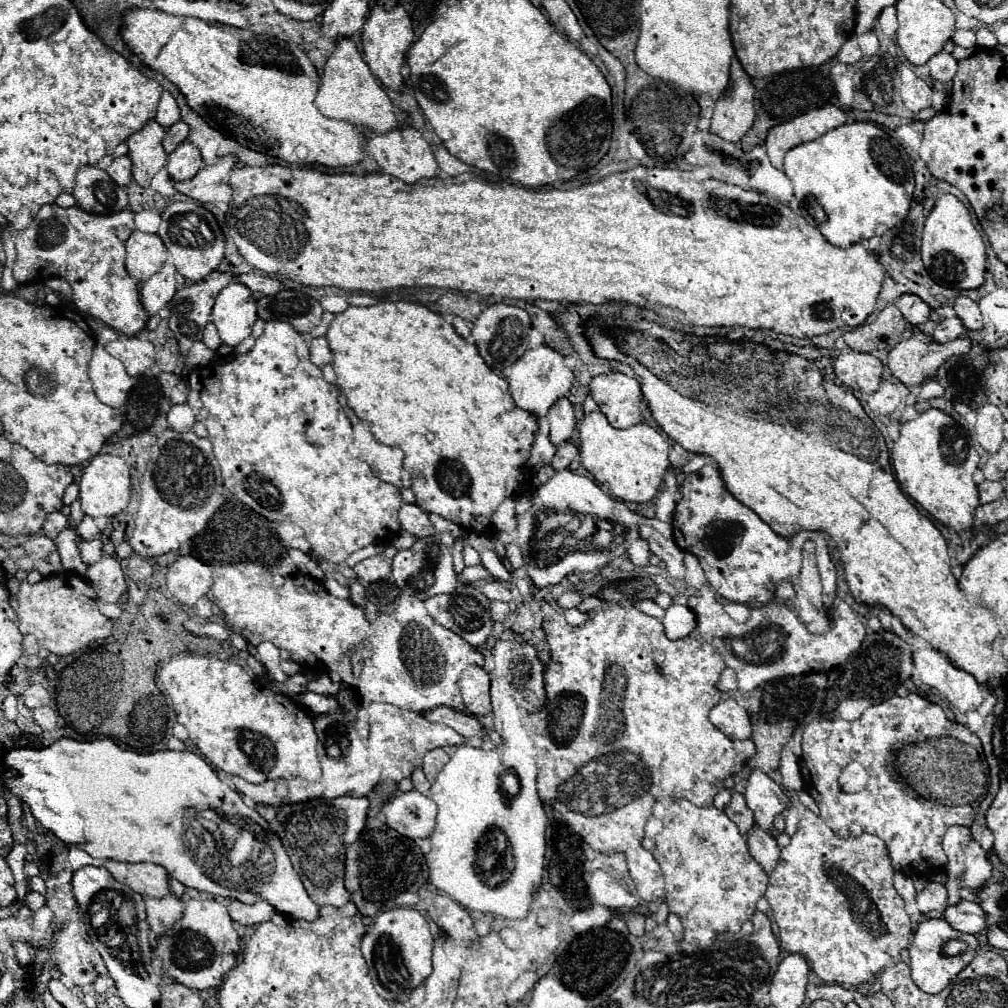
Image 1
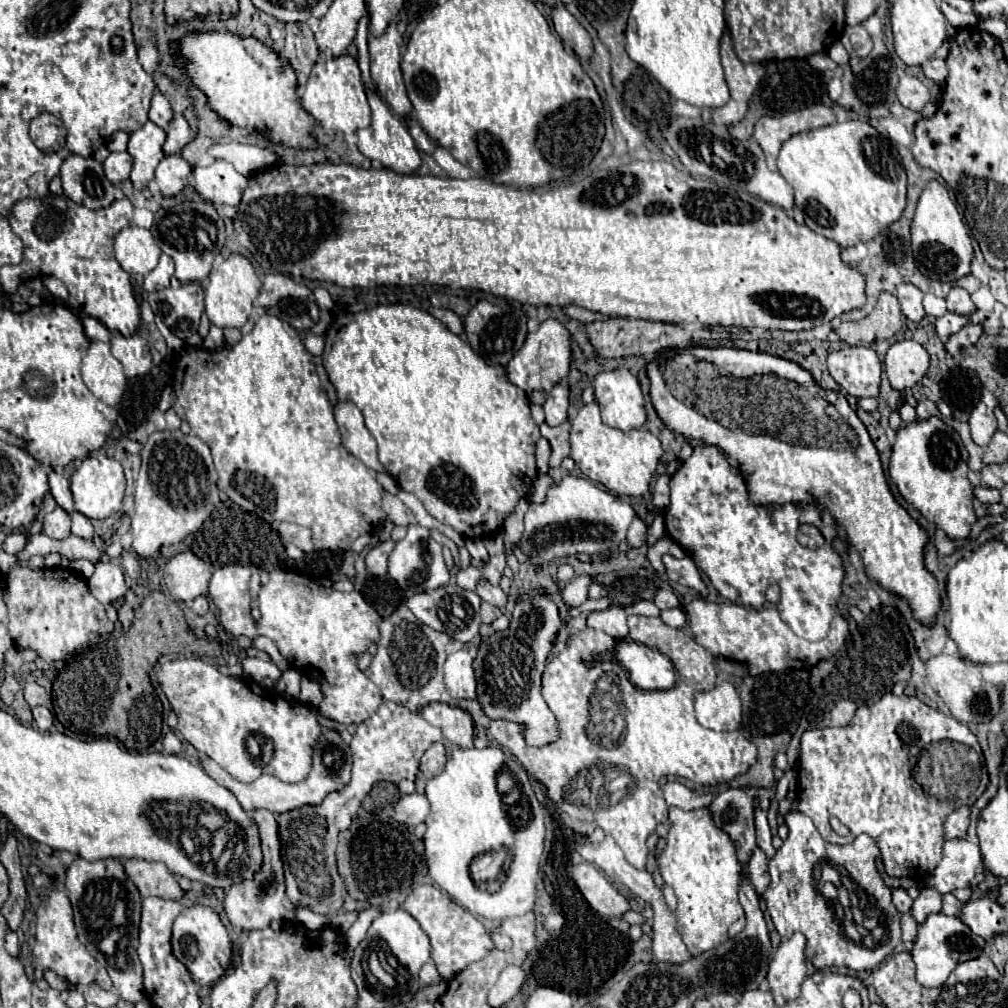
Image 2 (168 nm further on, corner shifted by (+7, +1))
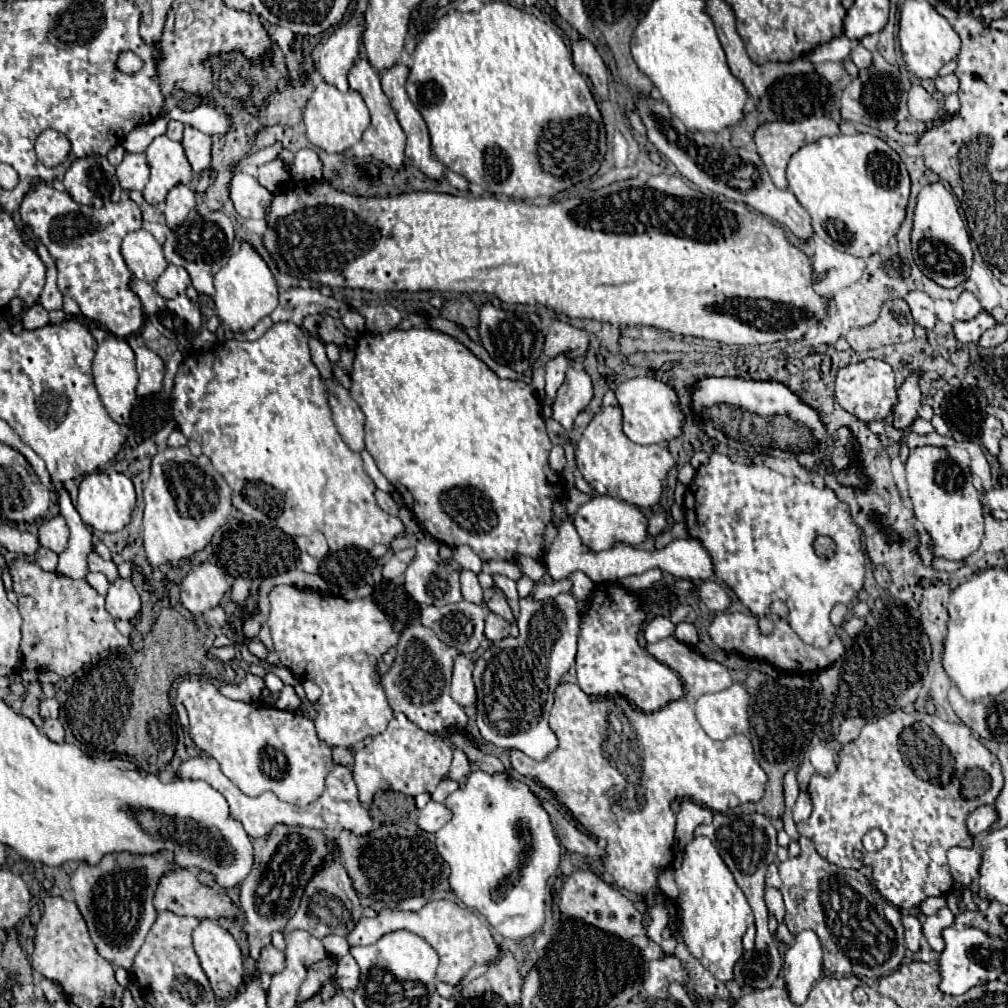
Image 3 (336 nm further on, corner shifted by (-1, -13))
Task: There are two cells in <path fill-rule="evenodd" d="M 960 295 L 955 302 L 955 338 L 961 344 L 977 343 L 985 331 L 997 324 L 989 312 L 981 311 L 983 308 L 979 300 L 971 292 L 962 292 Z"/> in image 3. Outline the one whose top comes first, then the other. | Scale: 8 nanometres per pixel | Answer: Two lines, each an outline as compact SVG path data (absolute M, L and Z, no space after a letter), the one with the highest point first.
M962 292L957 302L955 302L954 318L955 321L973 320L983 310L979 300L971 292Z
M982 311L973 320L954 321L953 330L957 343L977 343L980 336L995 325L997 324L993 316L989 312Z

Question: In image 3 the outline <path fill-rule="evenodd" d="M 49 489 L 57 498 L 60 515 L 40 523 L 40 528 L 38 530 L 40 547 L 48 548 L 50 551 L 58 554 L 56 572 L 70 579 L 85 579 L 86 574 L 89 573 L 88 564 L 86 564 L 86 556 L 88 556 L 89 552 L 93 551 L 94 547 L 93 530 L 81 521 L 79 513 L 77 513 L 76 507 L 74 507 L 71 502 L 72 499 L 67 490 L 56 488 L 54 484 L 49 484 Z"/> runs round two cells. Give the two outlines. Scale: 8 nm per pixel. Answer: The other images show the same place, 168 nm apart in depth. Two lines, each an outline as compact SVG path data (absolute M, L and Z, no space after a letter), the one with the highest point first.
M49 484L49 489L50 492L55 494L60 509L60 516L65 519L70 530L68 548L58 554L56 572L70 579L85 579L86 574L89 573L86 556L93 551L94 547L93 530L81 521L67 490L56 488L54 484Z
M62 516L42 521L38 532L40 547L48 548L57 554L68 548L70 530Z

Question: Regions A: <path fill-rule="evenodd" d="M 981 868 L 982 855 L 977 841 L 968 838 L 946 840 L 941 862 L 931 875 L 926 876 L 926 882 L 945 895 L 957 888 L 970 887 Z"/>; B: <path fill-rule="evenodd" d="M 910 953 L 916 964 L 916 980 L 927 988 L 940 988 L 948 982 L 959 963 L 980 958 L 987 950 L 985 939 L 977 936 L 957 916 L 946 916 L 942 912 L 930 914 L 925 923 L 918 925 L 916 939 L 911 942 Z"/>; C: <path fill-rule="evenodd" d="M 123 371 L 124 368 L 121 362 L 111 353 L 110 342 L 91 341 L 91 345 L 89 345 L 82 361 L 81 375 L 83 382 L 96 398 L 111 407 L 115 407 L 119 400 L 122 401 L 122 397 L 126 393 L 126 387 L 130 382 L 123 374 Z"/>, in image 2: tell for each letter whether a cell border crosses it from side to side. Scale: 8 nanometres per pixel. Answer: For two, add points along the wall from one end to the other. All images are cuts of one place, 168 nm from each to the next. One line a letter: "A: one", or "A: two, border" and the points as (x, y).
A: one
B: one
C: one

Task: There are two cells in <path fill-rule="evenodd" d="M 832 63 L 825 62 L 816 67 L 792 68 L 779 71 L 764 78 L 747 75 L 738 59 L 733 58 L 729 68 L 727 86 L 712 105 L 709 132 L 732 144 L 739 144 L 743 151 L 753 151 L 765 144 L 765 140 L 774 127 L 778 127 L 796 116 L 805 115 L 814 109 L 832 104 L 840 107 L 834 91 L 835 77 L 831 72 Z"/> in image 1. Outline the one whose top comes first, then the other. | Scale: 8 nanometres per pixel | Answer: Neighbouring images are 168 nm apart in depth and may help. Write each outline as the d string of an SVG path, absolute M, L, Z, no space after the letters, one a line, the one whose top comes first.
M733 58L727 86L712 105L714 109L709 115L710 127L707 131L724 141L740 144L754 124L754 94L751 77L740 66L738 59Z
M825 62L816 67L792 68L779 71L764 78L751 78L755 94L753 98L753 107L755 107L755 120L753 127L746 133L739 147L743 151L753 151L755 147L765 144L765 140L774 127L778 127L788 120L796 119L796 116L805 115L814 109L825 107L832 104L840 107L840 102L834 91L835 77L831 72L832 63Z

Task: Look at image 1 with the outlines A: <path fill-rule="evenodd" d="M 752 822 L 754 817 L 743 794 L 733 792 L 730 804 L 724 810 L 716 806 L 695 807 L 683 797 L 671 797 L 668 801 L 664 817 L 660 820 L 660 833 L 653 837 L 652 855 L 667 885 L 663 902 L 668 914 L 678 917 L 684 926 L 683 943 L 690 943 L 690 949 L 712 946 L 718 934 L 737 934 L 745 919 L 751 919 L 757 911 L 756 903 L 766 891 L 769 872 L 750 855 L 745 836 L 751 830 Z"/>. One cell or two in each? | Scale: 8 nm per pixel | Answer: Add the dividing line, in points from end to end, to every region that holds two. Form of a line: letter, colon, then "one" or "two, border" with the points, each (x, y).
A: two, border (724, 810), (725, 814), (744, 836)

